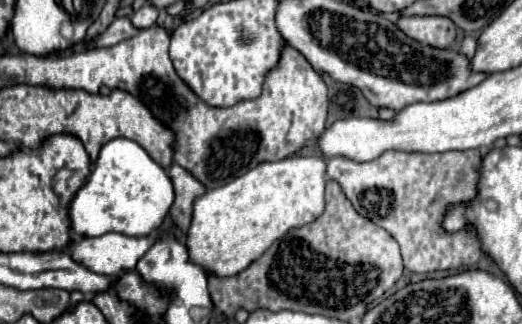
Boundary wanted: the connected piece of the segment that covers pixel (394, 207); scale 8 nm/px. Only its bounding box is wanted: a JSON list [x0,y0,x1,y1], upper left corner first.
[328,149,482,273]

